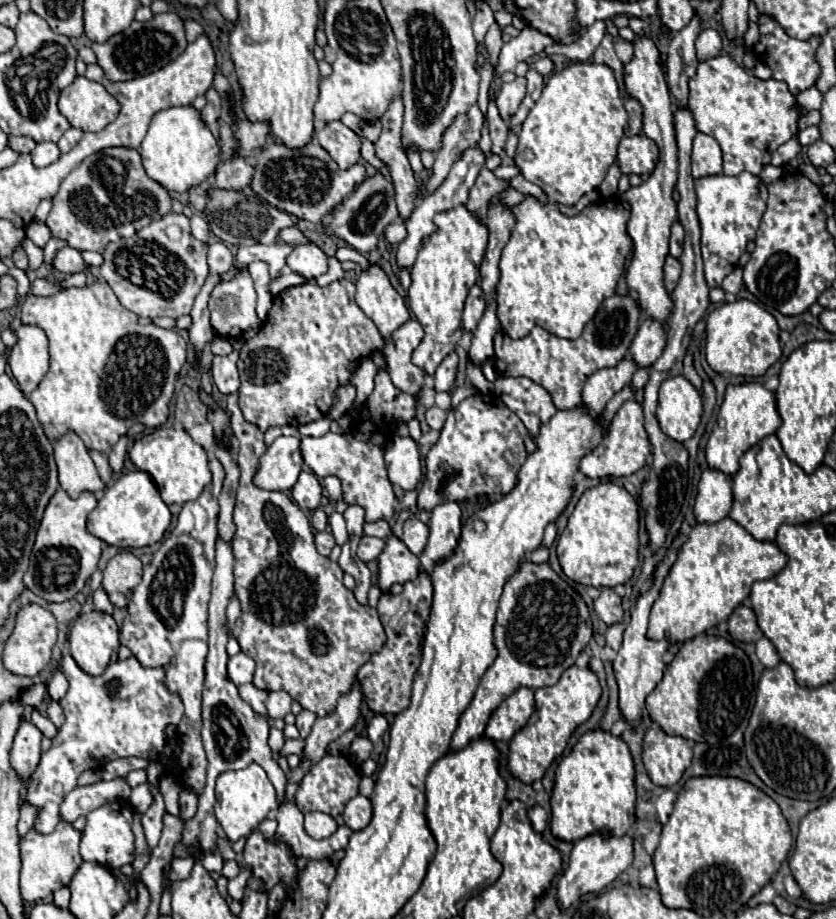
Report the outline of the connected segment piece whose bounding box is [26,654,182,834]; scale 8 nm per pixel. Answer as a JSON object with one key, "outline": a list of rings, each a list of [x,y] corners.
{"outline":[[[66,654],[60,664],[70,688],[60,700],[66,722],[52,738],[52,746],[32,776],[26,802],[40,808],[36,830],[48,834],[60,822],[58,806],[64,796],[76,788],[76,780],[84,770],[98,770],[114,758],[138,756],[158,760],[166,746],[166,728],[182,720],[182,702],[178,694],[166,688],[166,668],[146,668],[134,656],[112,662],[102,676],[86,674],[76,660]]]}

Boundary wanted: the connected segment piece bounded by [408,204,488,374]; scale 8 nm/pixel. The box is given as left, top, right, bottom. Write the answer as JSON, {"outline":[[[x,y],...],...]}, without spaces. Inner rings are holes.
{"outline":[[[464,204],[446,212],[438,212],[438,216],[434,216],[434,224],[438,226],[438,230],[418,252],[418,258],[410,270],[412,286],[408,290],[408,306],[426,332],[424,340],[412,354],[412,362],[424,368],[426,374],[434,374],[438,364],[450,352],[454,352],[462,336],[462,304],[470,288],[478,282],[480,262],[488,246],[486,224]]]}

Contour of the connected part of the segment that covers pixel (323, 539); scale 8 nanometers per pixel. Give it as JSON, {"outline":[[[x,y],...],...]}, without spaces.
{"outline":[[[316,532],[316,548],[322,556],[328,556],[334,548],[334,536],[330,532]]]}

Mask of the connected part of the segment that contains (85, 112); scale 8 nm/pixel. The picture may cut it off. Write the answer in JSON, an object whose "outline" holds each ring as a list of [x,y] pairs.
{"outline":[[[76,76],[76,80],[60,92],[58,110],[74,128],[84,132],[98,132],[116,120],[120,104],[106,92],[102,84],[84,76]]]}

